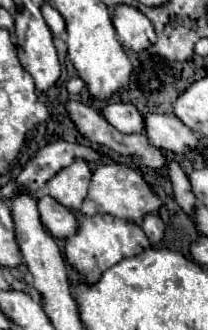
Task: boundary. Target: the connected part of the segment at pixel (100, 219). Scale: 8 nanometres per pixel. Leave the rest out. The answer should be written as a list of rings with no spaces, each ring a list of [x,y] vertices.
[[[93,215],[83,217],[83,221],[79,223],[79,231],[67,239],[65,255],[67,261],[85,277],[85,281],[97,281],[105,269],[109,269],[111,265],[119,263],[125,257],[139,255],[147,247],[149,239],[143,233],[141,225],[111,215]]]

